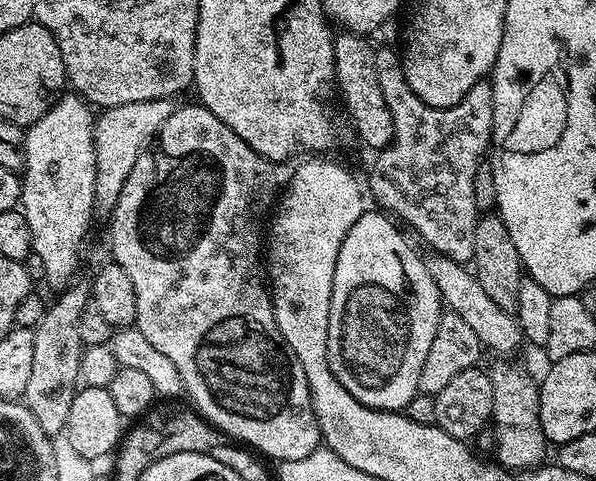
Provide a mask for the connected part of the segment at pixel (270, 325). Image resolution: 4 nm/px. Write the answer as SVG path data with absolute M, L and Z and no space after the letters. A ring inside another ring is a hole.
M201 105L193 106L175 106L172 117L168 117L168 121L164 121L164 125L158 131L156 142L142 152L136 165L132 165L132 173L128 173L128 181L124 181L114 210L108 215L110 251L114 254L111 256L113 262L118 263L120 269L124 269L124 273L128 273L132 281L132 289L136 289L134 322L138 331L144 333L144 337L148 337L152 346L160 349L160 353L164 353L164 357L169 357L172 365L176 365L182 378L185 394L187 396L190 394L189 402L193 404L198 414L207 423L217 427L223 435L261 453L267 460L300 461L300 457L308 457L308 453L318 450L322 443L322 434L312 409L308 379L304 377L304 369L300 369L300 361L296 361L296 353L288 349L276 325L274 303L270 299L270 289L264 278L264 224L275 206L276 196L280 191L278 175L274 172L277 170L275 164L269 159L260 157L260 153L256 153L252 145L240 141L240 137L236 137L236 133L232 133L232 129L228 129L228 125L224 125L224 121L216 117L216 113L212 113L207 107Z

